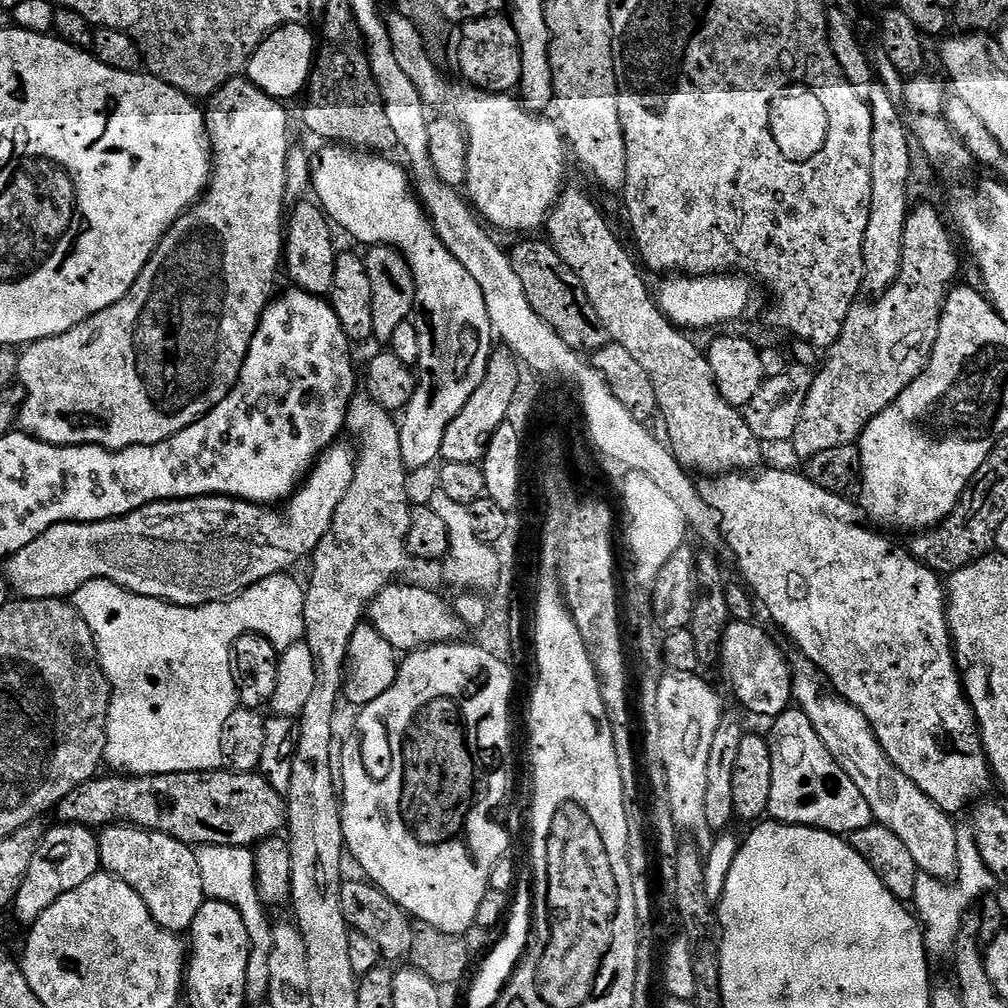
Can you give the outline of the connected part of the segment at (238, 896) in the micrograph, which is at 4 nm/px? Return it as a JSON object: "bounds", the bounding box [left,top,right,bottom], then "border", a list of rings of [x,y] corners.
{"bounds":[195,846,272,983],"border":[[[200,846],[195,849],[198,862],[198,874],[202,874],[202,890],[209,900],[221,900],[232,904],[242,914],[242,922],[246,922],[246,934],[250,951],[248,953],[248,978],[249,981],[260,983],[268,982],[268,959],[272,949],[271,919],[264,917],[265,901],[256,886],[256,857],[251,847],[247,848],[214,848]]]}

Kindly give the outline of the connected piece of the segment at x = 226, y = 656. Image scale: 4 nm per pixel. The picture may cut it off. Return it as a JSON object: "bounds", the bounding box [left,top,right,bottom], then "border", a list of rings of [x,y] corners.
{"bounds":[70,574,306,776],"border":[[[281,574],[271,576],[254,586],[250,586],[244,592],[240,592],[231,600],[219,600],[213,604],[203,604],[197,608],[187,608],[181,604],[169,604],[167,600],[155,600],[149,596],[138,596],[135,592],[118,586],[109,580],[91,580],[82,585],[77,592],[73,592],[70,600],[75,604],[76,609],[86,618],[86,626],[90,626],[90,634],[94,634],[94,642],[98,650],[100,669],[104,671],[104,676],[108,680],[110,689],[110,703],[108,705],[108,724],[104,727],[106,742],[104,743],[103,763],[108,764],[109,769],[120,774],[130,776],[157,776],[158,774],[174,774],[175,772],[215,772],[221,767],[219,727],[212,728],[212,680],[216,680],[220,675],[227,673],[230,669],[230,658],[232,657],[232,643],[243,636],[246,632],[255,632],[257,636],[264,636],[278,650],[283,650],[301,643],[304,640],[304,594],[306,588],[303,583],[292,577],[292,574]]]}

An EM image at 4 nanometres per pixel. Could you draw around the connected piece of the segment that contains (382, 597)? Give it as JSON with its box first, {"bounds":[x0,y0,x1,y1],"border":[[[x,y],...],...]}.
{"bounds":[366,582,466,654],"border":[[[393,582],[387,588],[383,588],[380,593],[372,599],[372,603],[366,609],[366,620],[371,627],[376,629],[376,633],[390,646],[394,646],[397,653],[407,654],[415,652],[418,648],[428,648],[431,644],[450,644],[461,639],[460,636],[466,632],[466,625],[460,620],[455,609],[436,592],[431,592],[428,588],[419,588],[416,584],[400,584]]]}

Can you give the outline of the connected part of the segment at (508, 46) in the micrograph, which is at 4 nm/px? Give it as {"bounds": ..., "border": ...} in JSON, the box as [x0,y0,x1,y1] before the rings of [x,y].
{"bounds":[446,14,520,94],"border":[[[504,14],[483,16],[477,20],[463,21],[459,26],[453,27],[448,33],[446,56],[456,63],[460,71],[459,79],[465,85],[478,88],[486,92],[508,94],[520,83],[519,40],[509,17]]]}

